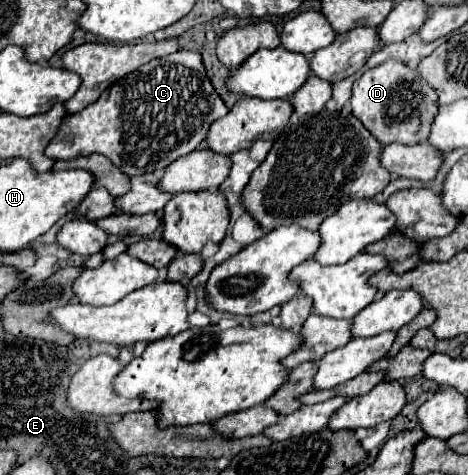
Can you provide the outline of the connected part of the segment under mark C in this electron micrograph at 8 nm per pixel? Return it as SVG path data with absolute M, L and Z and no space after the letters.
M175 51L167 57L153 59L147 65L141 65L137 71L125 75L109 89L105 89L105 93L101 93L95 103L87 105L79 113L65 117L53 141L45 147L45 155L49 159L75 159L81 155L99 153L113 161L113 165L117 165L125 175L141 175L165 169L175 159L197 149L207 135L207 125L223 117L227 111L229 109L215 93L205 75L201 55L197 51Z

